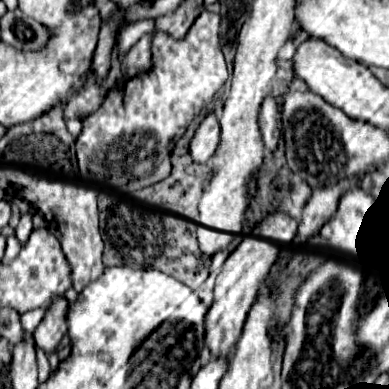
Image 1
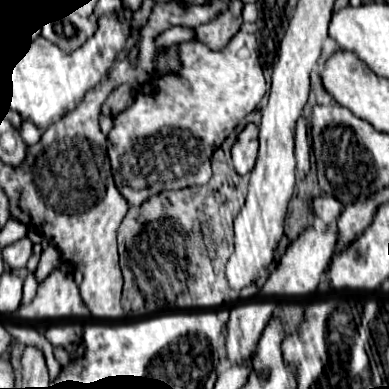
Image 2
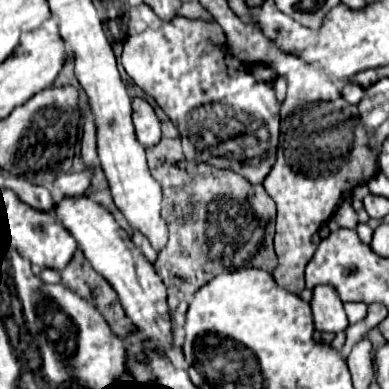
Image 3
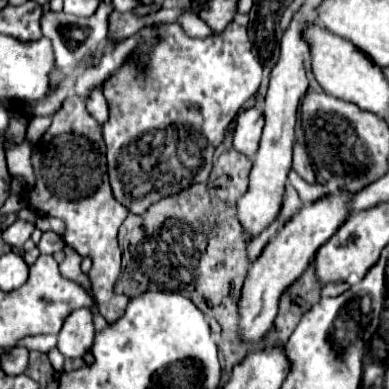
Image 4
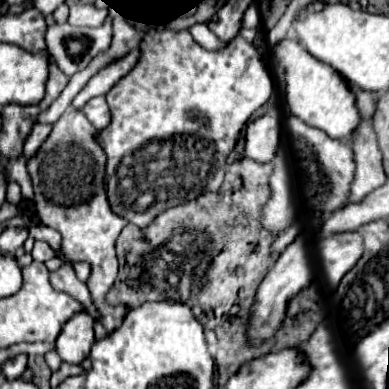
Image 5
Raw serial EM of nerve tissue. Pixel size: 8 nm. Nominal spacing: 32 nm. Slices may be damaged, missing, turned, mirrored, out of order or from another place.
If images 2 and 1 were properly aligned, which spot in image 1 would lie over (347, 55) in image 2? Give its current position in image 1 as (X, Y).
(315, 40)

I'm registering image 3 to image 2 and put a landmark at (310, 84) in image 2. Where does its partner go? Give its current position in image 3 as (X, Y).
(72, 64)

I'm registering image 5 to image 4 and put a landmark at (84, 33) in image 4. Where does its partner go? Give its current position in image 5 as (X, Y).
(87, 41)

